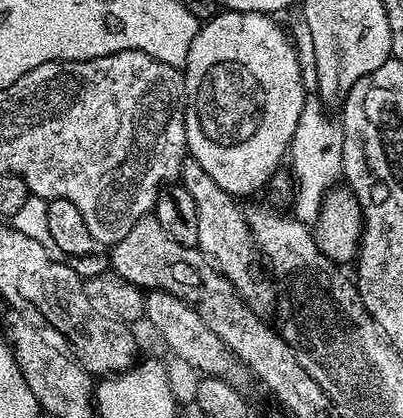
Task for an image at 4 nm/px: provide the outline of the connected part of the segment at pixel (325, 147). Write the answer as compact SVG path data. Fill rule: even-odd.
M295 17L288 23L294 46L298 48L298 60L302 70L302 83L307 94L304 109L300 109L300 121L296 125L296 133L290 142L288 152L289 174L292 176L292 210L293 218L313 225L320 217L320 209L326 194L339 182L342 175L342 128L326 116L327 104L318 96L316 81L316 53L312 49L312 33L308 33L308 21Z

